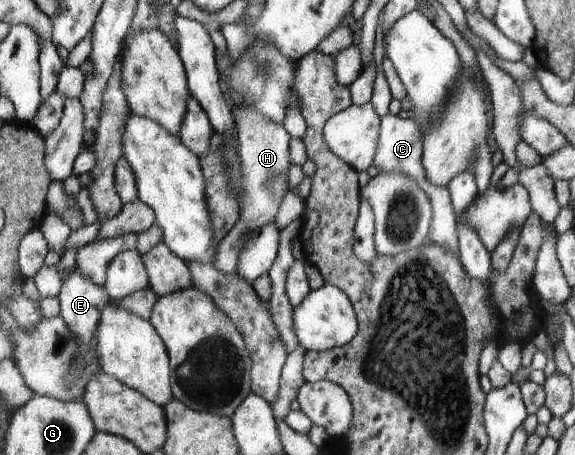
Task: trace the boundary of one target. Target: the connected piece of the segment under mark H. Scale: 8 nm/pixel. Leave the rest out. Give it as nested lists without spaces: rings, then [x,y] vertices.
[[[242,102],[235,108],[230,107],[239,147],[239,160],[243,173],[243,199],[240,217],[236,225],[221,239],[215,247],[211,265],[223,274],[234,274],[237,268],[237,257],[243,248],[244,240],[256,229],[275,221],[280,203],[290,189],[287,186],[289,170],[290,134],[282,124],[276,123],[260,110]]]

